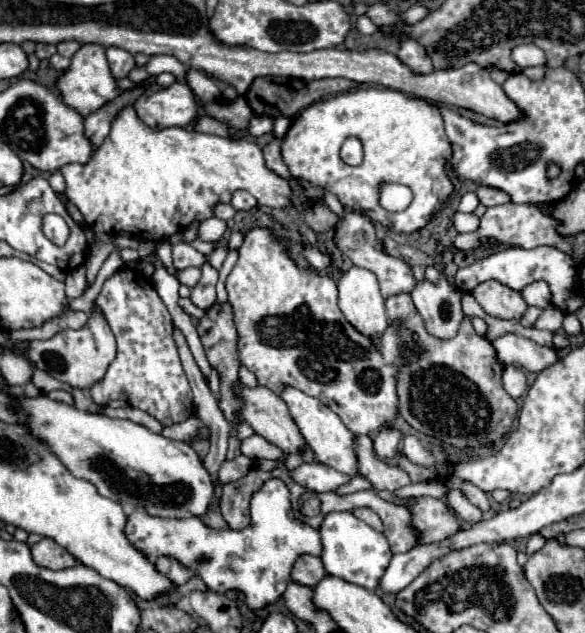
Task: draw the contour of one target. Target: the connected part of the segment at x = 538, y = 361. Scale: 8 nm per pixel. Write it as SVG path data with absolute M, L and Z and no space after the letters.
M506 334L498 340L494 340L492 344L498 352L498 358L506 366L516 364L518 368L524 368L526 372L540 372L558 360L556 350L540 346L532 340L516 336L516 334Z

